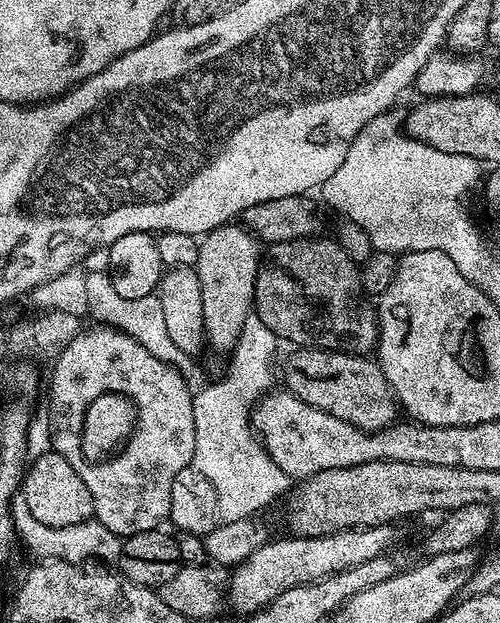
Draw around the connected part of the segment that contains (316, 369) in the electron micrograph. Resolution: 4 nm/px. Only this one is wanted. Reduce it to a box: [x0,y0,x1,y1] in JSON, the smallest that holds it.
[283,348,398,432]

